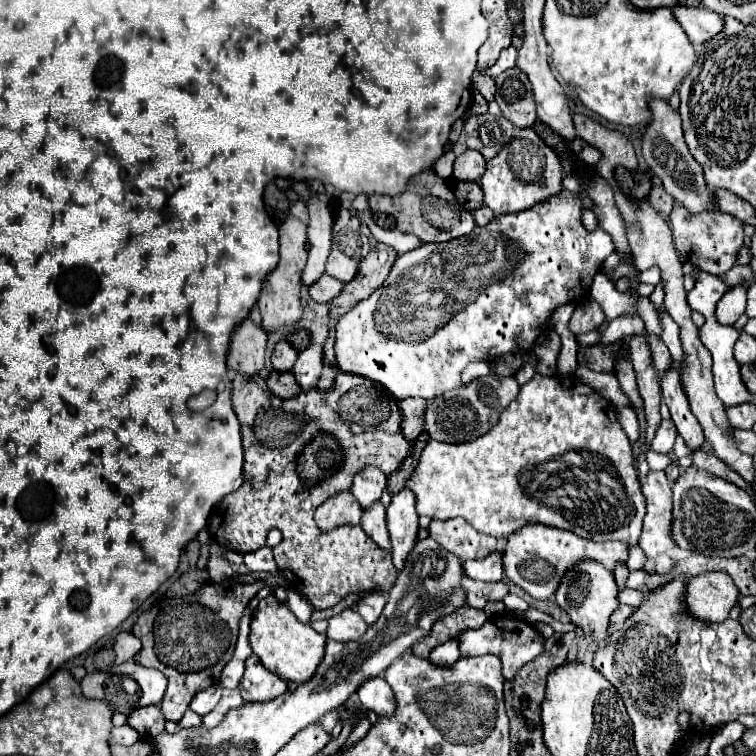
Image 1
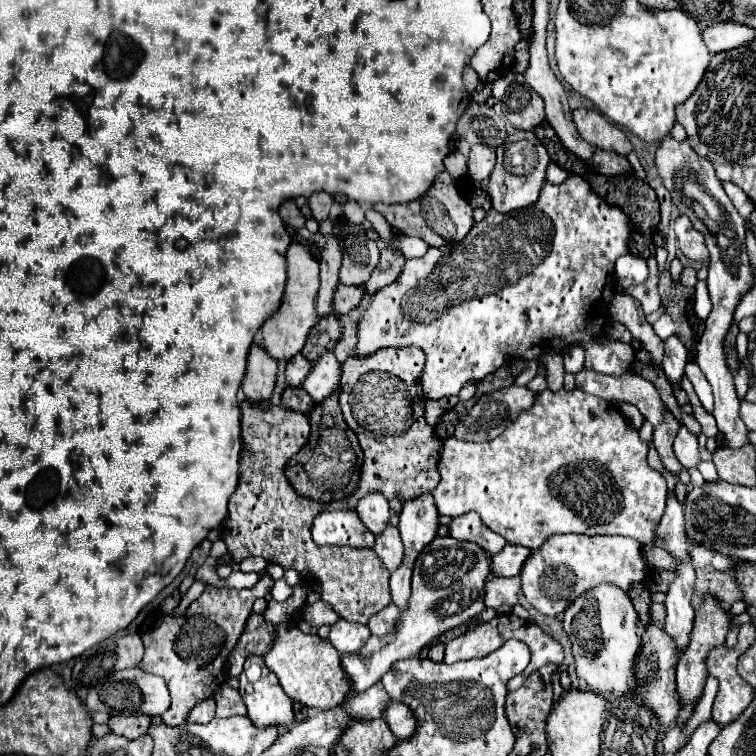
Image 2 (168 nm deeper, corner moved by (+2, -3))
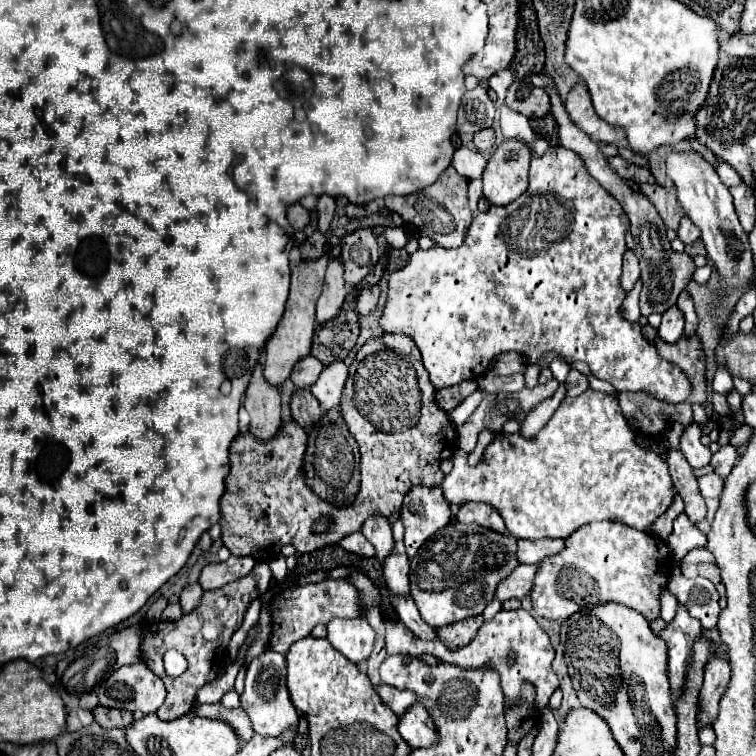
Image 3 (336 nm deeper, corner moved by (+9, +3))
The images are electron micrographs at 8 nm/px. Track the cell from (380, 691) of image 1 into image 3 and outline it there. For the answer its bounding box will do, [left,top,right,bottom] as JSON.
[399,704,439,748]

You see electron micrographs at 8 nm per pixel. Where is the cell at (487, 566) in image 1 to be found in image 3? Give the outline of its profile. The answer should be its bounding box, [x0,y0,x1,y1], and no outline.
[517,538,565,564]

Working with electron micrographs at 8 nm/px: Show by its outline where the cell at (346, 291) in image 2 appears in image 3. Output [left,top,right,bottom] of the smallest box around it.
[357,286,379,314]

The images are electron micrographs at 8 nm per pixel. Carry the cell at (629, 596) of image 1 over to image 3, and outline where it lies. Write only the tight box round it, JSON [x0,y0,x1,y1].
[661,590,677,622]

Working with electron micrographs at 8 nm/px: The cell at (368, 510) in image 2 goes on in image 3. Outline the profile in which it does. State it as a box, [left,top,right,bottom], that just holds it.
[361,516,395,562]

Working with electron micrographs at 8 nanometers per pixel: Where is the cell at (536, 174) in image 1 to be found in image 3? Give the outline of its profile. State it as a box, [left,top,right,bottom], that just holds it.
[483,140,531,206]

